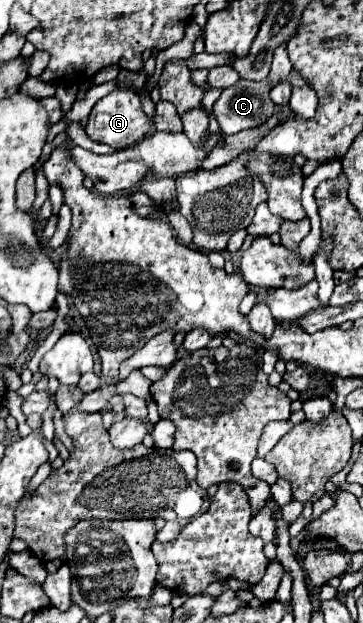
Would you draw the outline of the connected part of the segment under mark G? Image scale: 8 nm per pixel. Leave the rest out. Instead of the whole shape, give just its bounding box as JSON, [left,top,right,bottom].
[86,88,148,150]

